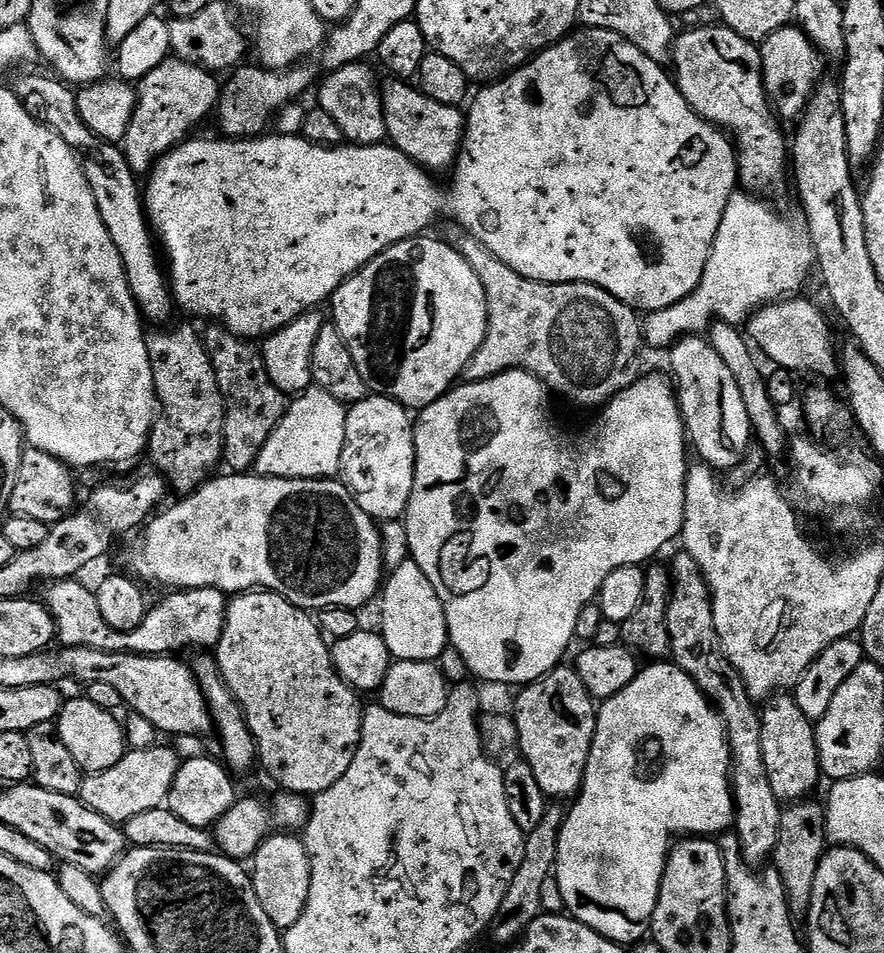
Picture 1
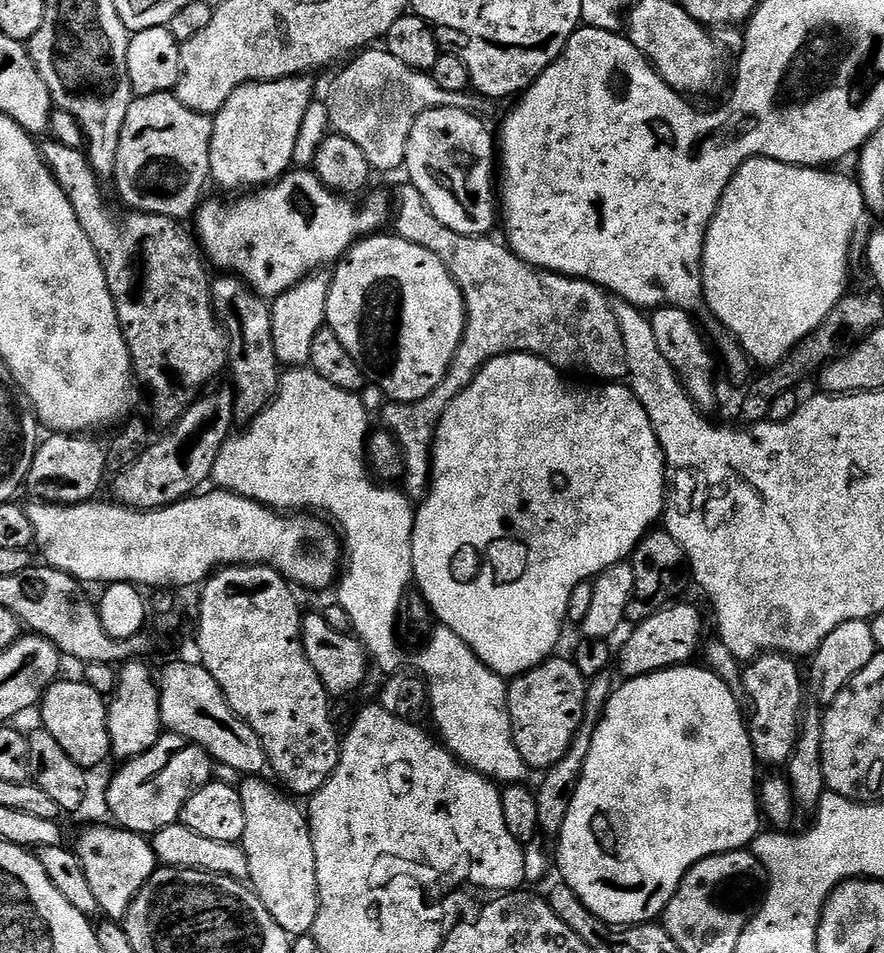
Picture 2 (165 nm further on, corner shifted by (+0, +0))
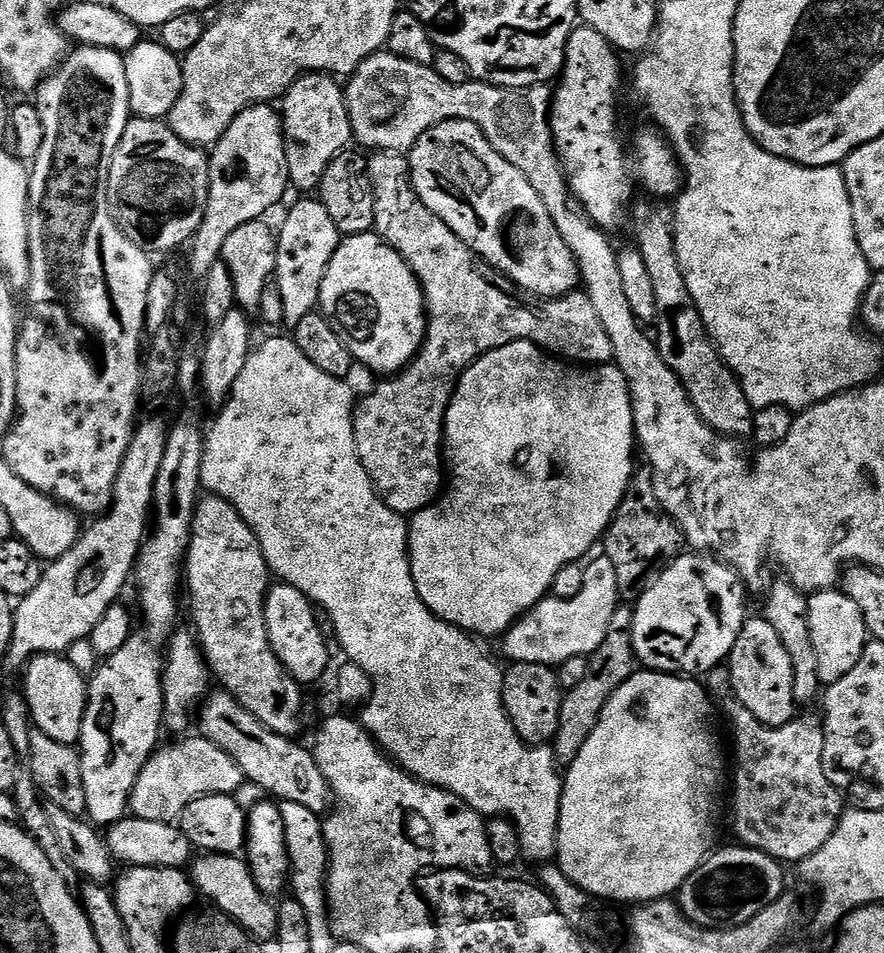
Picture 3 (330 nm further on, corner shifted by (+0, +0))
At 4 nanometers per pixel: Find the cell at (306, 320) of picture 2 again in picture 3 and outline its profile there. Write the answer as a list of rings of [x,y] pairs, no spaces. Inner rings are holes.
[[[300,198],[285,214],[280,228],[278,224],[274,286],[278,294],[282,294],[284,324],[289,329],[295,330],[306,314],[317,311],[322,294],[322,278],[326,278],[330,258],[334,258],[341,239],[338,226],[334,226],[334,218],[330,218],[319,198]]]

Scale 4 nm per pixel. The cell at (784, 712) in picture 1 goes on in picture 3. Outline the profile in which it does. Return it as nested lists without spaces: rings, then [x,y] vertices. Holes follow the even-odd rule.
[[[763,618],[752,619],[745,619],[738,642],[734,642],[734,650],[726,661],[732,682],[731,695],[742,702],[758,722],[771,728],[786,726],[798,712],[794,698],[794,662],[790,662],[790,653],[782,646],[782,638],[778,638],[774,626]]]

